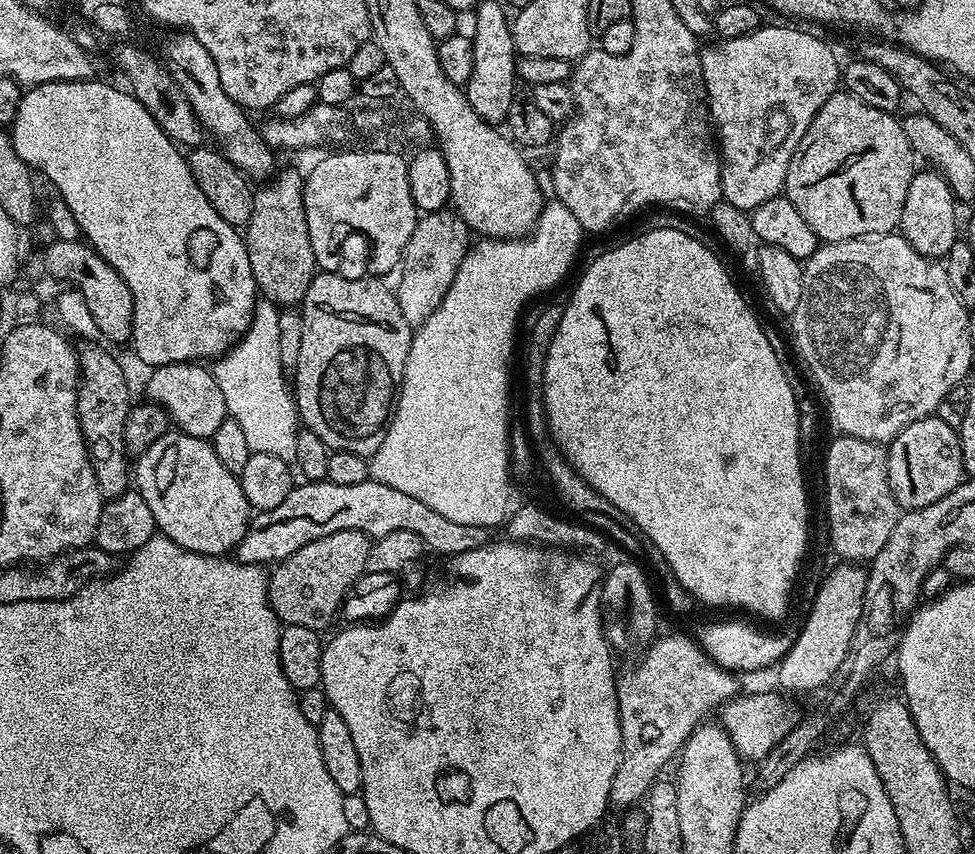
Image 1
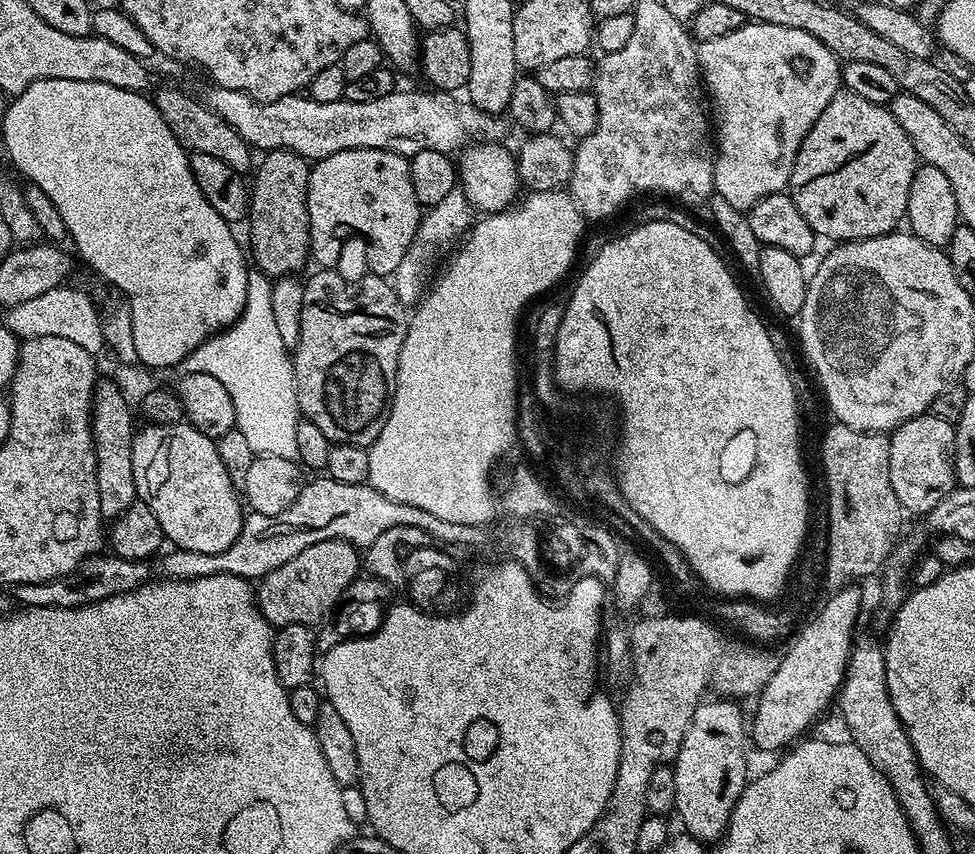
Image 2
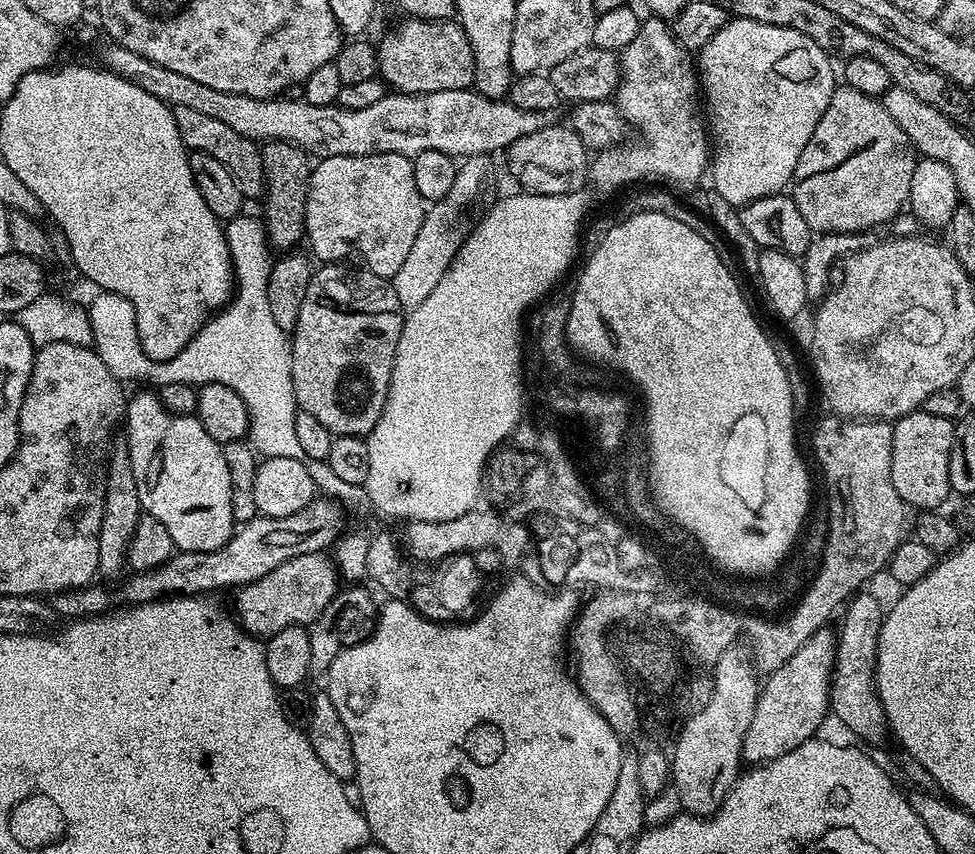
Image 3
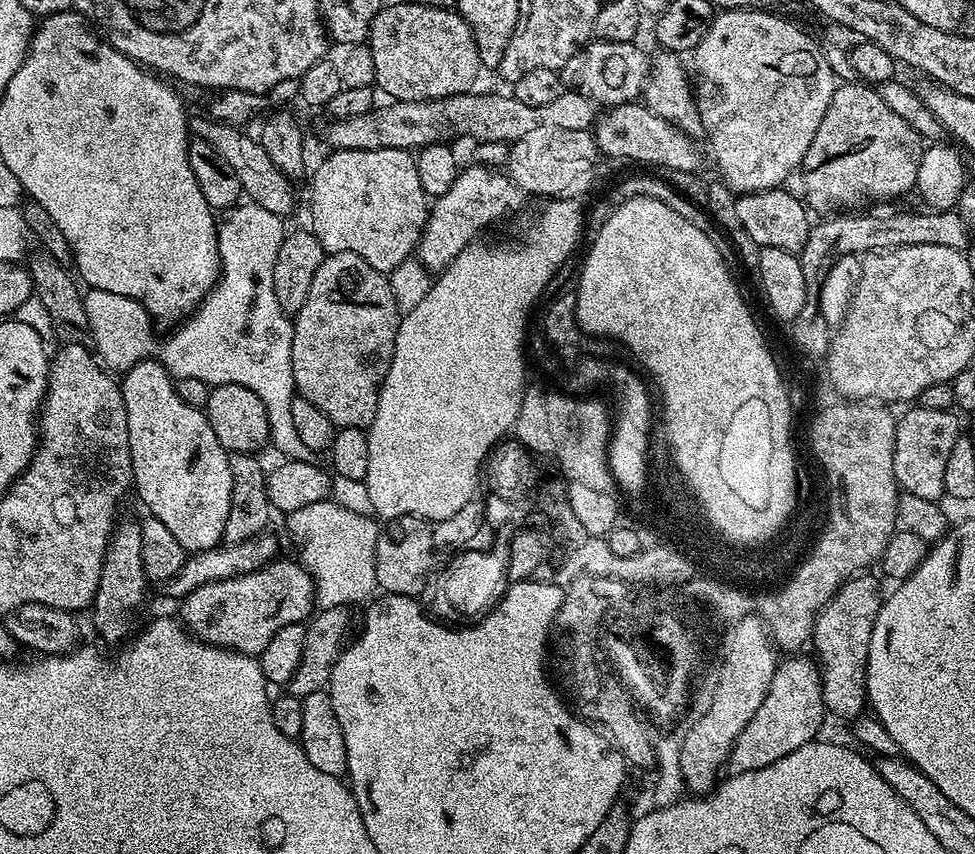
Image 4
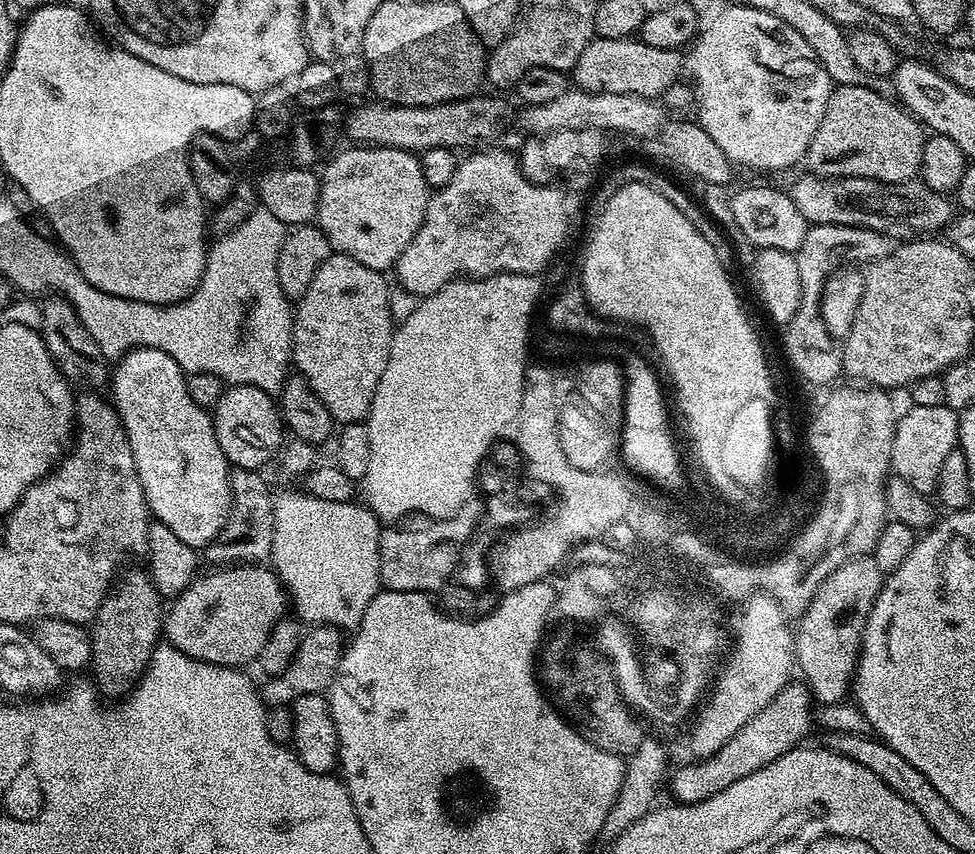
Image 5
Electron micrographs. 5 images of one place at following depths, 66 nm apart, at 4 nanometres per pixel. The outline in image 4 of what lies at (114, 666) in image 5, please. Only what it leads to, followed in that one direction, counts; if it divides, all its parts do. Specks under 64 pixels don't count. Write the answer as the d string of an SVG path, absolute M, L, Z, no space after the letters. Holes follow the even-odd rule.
M117 519L116 527L112 529L112 536L106 546L96 597L90 605L92 624L106 643L123 645L137 631L136 623L140 620L140 607L144 604L144 591L147 588L150 588L150 581L144 577L142 566L140 520Z

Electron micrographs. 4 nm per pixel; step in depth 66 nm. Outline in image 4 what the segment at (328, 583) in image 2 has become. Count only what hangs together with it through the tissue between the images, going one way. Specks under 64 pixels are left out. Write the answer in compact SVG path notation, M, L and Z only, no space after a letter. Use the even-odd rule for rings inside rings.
M277 558L250 574L200 586L179 601L179 619L196 639L204 641L205 644L215 644L218 648L231 648L234 652L259 657L278 630L291 624L304 624L313 615L316 593L312 587L312 575L304 569L303 564L292 560Z

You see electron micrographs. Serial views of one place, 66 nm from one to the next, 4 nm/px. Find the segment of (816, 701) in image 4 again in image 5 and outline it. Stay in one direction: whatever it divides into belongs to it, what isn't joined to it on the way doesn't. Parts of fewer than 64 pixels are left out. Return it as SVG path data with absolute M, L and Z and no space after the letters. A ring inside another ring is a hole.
M790 682L776 695L722 750L712 756L697 759L696 764L684 764L676 773L671 773L673 801L681 804L697 804L730 786L730 782L738 782L738 778L746 778L746 774L754 774L754 770L762 770L762 766L770 766L774 758L782 758L792 748L801 747L808 736L808 731L814 728L814 701L807 684Z

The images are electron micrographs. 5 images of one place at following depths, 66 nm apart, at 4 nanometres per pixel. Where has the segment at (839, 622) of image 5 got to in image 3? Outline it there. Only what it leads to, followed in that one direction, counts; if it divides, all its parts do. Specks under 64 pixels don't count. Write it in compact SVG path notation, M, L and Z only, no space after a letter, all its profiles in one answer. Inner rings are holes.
M861 590L851 597L843 612L839 617L840 628L836 632L836 664L832 668L830 712L854 735L861 736L868 744L876 744L883 738L884 732L886 736L889 731L880 695L876 693L878 638L886 612L883 607L880 609L879 598L871 596L868 590Z

